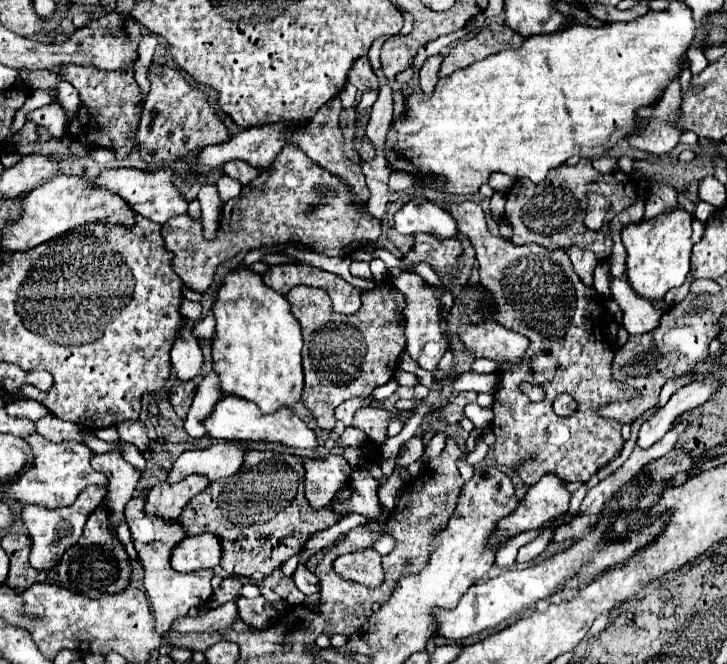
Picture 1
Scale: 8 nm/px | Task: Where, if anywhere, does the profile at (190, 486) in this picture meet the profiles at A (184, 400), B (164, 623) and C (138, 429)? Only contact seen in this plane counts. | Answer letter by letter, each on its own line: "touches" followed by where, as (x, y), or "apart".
A: apart
B: touches (155, 514)
C: apart

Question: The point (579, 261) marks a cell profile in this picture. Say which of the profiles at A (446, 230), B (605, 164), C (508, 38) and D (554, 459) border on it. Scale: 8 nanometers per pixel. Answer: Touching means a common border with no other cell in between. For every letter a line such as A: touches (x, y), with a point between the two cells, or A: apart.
A: apart
B: apart
C: apart
D: touches (574, 269)

